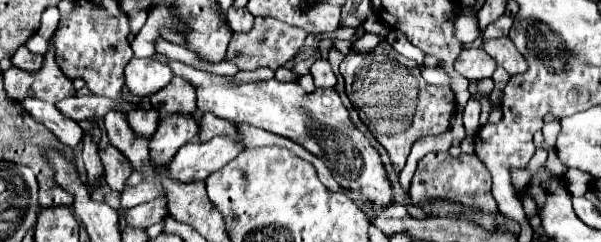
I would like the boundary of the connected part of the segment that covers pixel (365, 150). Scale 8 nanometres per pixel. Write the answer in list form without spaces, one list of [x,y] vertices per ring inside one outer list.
[[[154,52],[152,58],[166,62],[174,74],[186,78],[196,88],[200,116],[204,112],[212,112],[218,118],[226,118],[234,124],[252,124],[268,132],[286,136],[292,142],[304,146],[314,156],[322,158],[328,170],[332,172],[334,180],[342,188],[358,190],[366,200],[370,200],[374,210],[380,210],[382,206],[388,206],[390,202],[394,202],[392,182],[386,174],[386,168],[380,160],[378,150],[354,126],[336,90],[316,88],[314,92],[308,94],[298,82],[278,82],[276,78],[250,82],[250,84],[234,84],[234,76],[210,74],[210,72],[192,68],[188,64],[182,64],[178,60],[170,60],[158,52]]]

